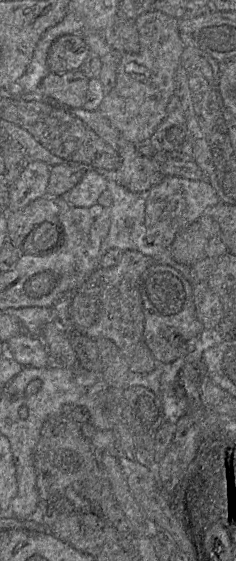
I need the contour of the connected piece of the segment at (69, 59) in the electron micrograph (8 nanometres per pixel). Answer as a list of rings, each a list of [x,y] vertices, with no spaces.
[[[66,34],[57,38],[47,55],[47,65],[52,73],[81,70],[90,49],[80,34]]]

